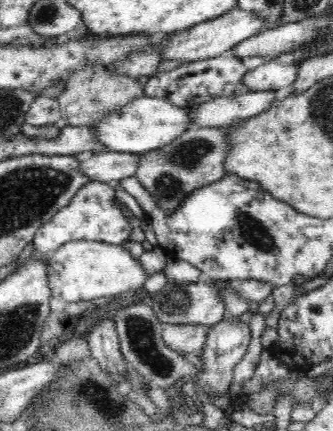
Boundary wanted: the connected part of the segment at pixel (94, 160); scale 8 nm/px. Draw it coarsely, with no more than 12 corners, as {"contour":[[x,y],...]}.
{"contour":[[105,152],[83,157],[93,182],[136,176],[143,155]]}

